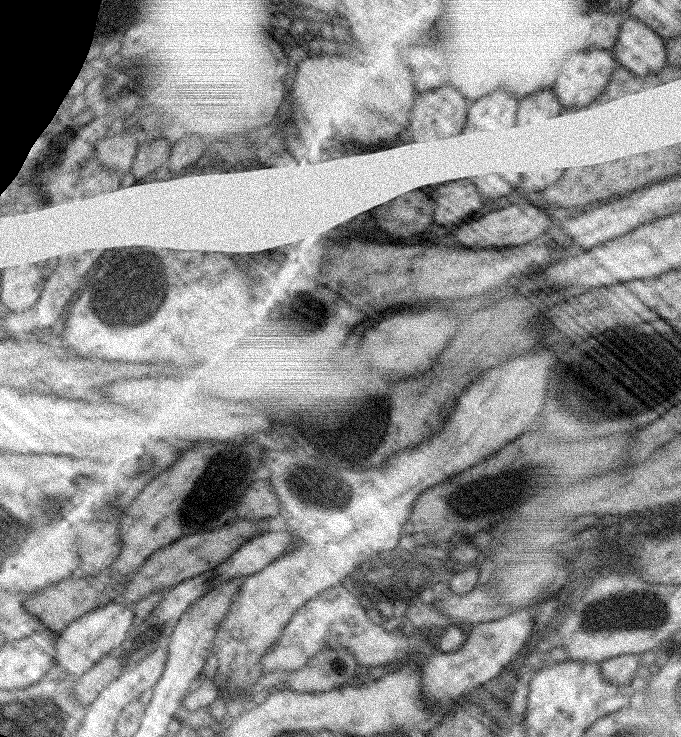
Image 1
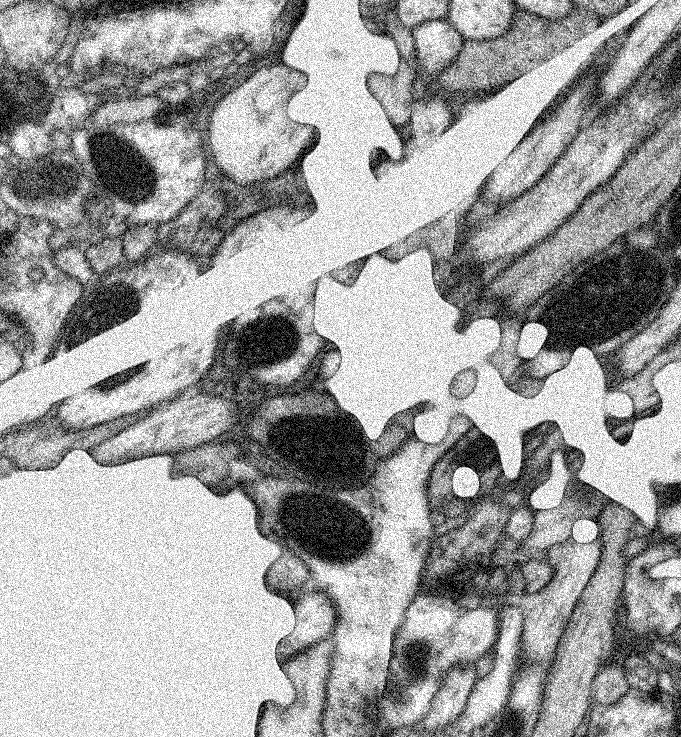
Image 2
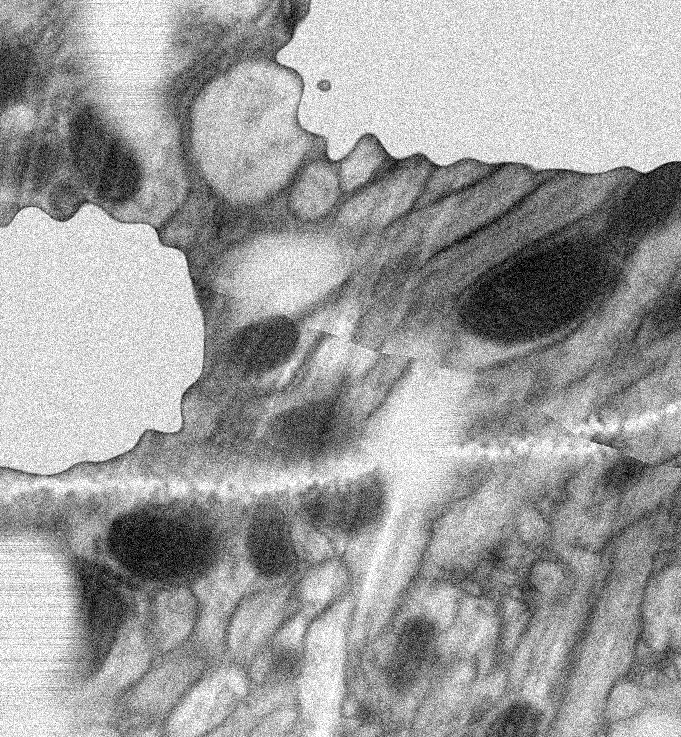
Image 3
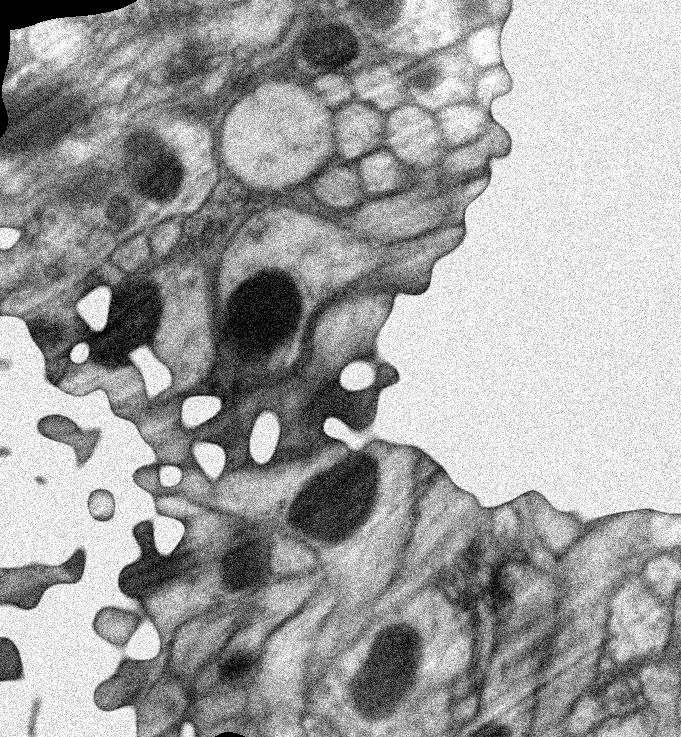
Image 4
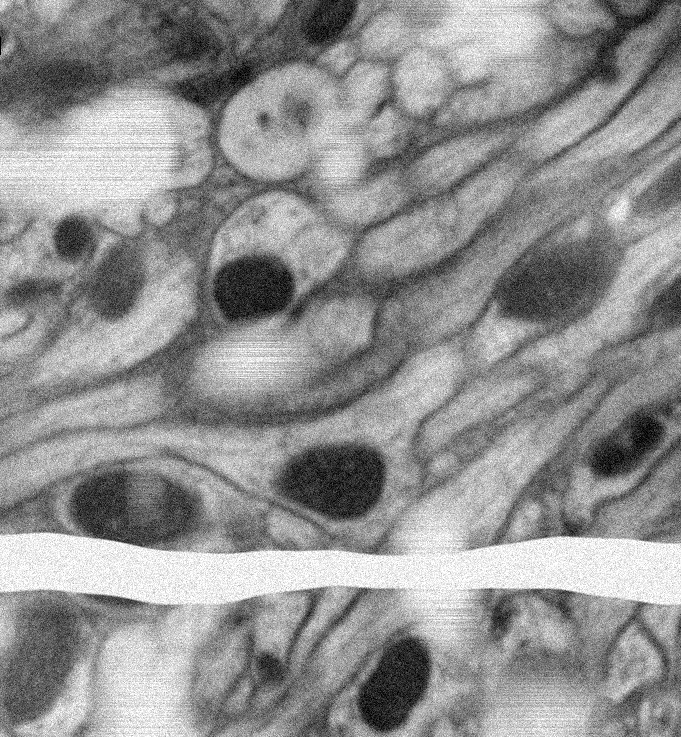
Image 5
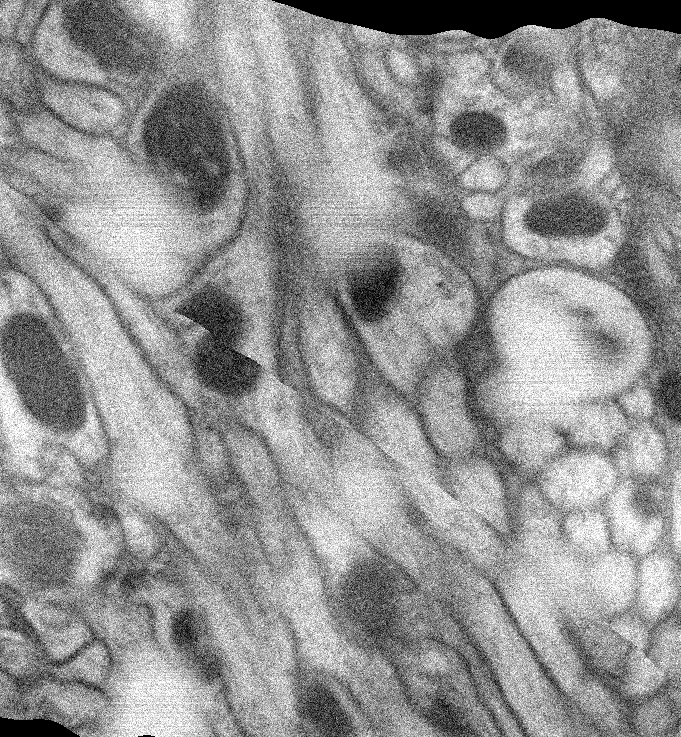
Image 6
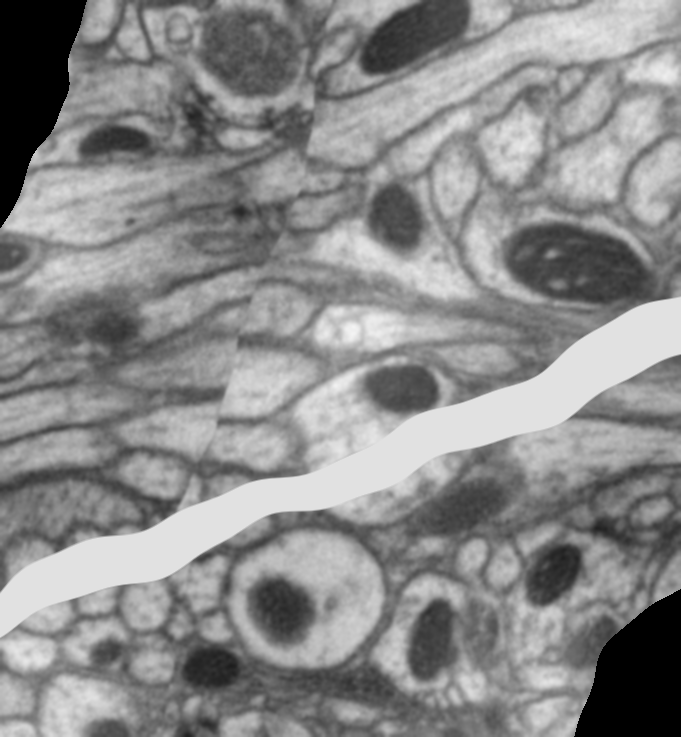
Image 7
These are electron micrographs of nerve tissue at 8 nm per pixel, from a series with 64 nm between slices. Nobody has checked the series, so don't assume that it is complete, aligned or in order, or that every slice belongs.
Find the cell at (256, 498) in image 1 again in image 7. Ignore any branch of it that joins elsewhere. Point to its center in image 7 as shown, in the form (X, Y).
(455, 173)

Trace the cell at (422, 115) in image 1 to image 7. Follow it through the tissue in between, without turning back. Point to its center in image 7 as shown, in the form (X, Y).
(198, 582)

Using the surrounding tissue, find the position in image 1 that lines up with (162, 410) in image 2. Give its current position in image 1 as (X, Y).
(161, 377)

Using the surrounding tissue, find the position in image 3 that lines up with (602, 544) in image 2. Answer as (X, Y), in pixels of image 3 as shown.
(616, 559)

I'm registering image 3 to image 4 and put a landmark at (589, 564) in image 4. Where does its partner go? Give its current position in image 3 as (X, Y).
(630, 557)

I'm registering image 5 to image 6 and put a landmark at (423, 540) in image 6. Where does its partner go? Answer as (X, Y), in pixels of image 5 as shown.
(474, 254)

